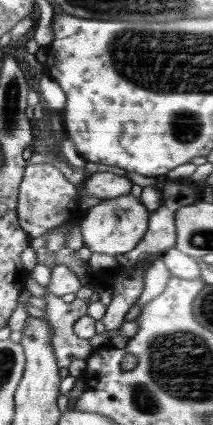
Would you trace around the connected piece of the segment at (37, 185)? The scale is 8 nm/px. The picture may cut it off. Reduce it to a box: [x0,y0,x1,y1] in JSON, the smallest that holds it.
[18,164,78,237]

